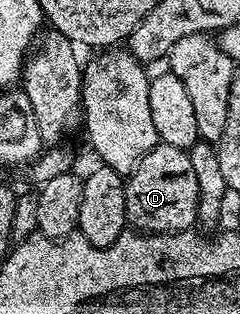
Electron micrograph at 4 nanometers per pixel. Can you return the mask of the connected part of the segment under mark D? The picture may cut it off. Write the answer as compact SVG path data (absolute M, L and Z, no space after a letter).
M159 143L147 155L143 155L143 159L133 168L133 172L128 174L125 182L125 216L134 230L146 235L189 231L198 224L197 180L186 150Z

